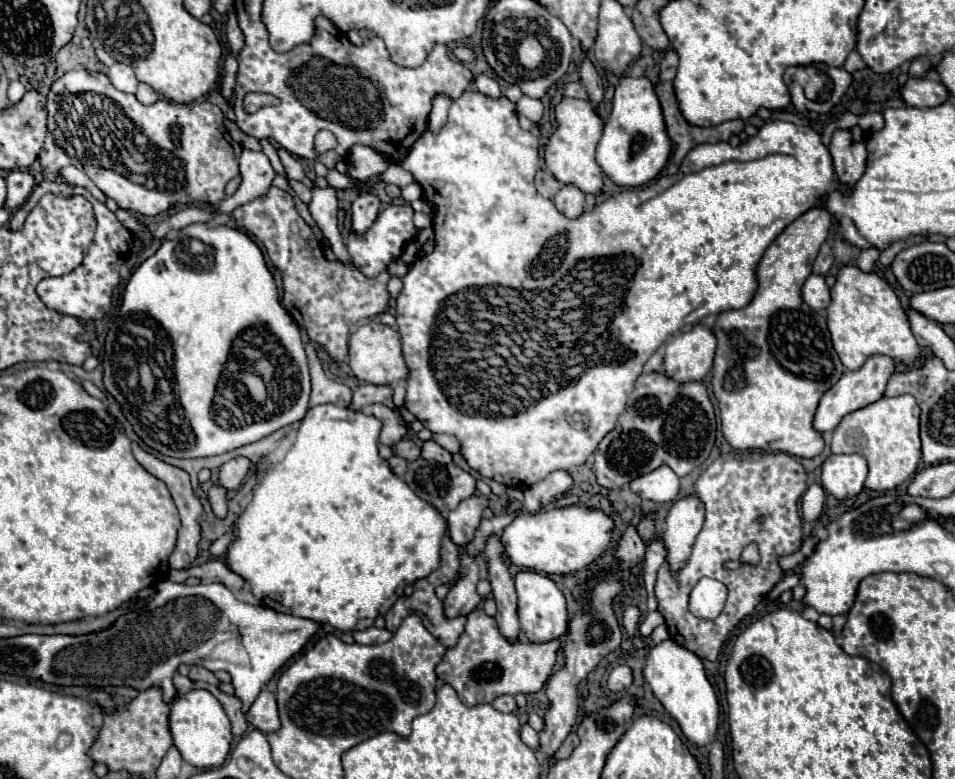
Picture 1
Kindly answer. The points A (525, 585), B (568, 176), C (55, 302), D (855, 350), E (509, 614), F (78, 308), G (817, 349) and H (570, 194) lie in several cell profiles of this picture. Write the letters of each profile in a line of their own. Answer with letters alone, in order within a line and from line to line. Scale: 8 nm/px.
A
B
C F
D
E
G
H

